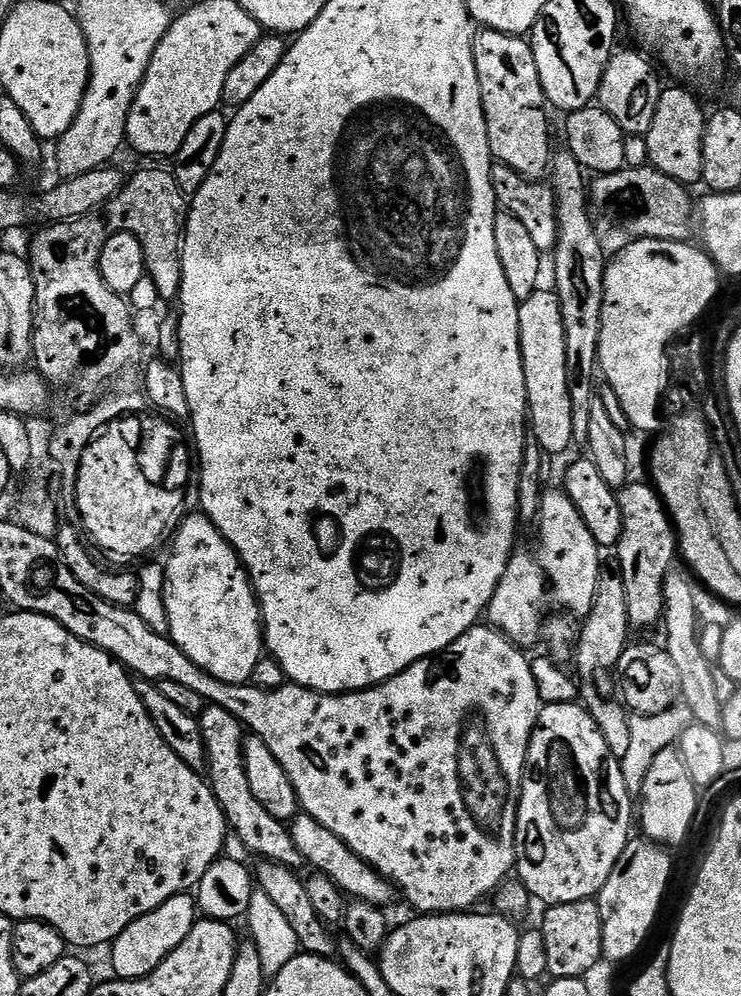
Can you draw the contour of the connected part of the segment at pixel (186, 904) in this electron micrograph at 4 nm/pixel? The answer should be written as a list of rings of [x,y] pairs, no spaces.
[[[181,894],[162,902],[158,910],[150,910],[150,914],[142,914],[110,945],[112,951],[112,968],[122,980],[140,980],[148,976],[160,965],[190,934],[198,919],[198,905],[195,895]]]

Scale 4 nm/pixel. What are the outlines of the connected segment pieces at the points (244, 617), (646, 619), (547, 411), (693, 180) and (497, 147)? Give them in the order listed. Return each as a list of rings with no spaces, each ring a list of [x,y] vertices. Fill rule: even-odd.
[[[203,514],[185,515],[174,533],[171,548],[172,553],[164,564],[168,635],[182,650],[182,654],[186,654],[190,662],[202,666],[206,674],[222,678],[222,682],[231,684],[249,683],[254,674],[254,666],[258,666],[266,645],[260,618],[260,602],[256,599],[256,589],[252,587],[252,579],[248,576],[240,555],[230,546],[218,526],[214,526],[211,518]]]
[[[629,482],[619,489],[622,506],[622,538],[618,545],[618,563],[626,582],[626,606],[632,628],[659,625],[664,614],[663,586],[670,575],[672,559],[678,556],[678,537],[668,519],[660,495],[651,483]]]
[[[537,290],[530,298],[519,301],[518,330],[526,374],[530,436],[552,457],[573,447],[574,410],[570,406],[570,386],[566,382],[566,330],[562,326],[562,306],[555,291],[544,291]]]
[[[665,87],[658,98],[658,110],[654,110],[654,122],[650,122],[650,130],[646,137],[651,167],[674,178],[679,184],[699,185],[704,178],[702,142],[705,123],[706,112],[700,109],[699,102],[686,89]]]
[[[486,28],[473,35],[472,49],[474,66],[478,70],[478,86],[482,90],[482,110],[486,118],[493,161],[505,164],[527,180],[543,181],[552,163],[554,147],[552,148],[552,136],[548,133],[549,109],[546,107],[542,82],[538,78],[538,66],[534,62],[531,43],[524,36],[511,36]]]

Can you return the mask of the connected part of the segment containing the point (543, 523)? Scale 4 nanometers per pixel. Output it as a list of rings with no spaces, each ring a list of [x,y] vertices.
[[[563,490],[545,491],[536,526],[536,545],[533,548],[520,546],[513,551],[510,562],[506,566],[506,574],[502,574],[502,582],[498,582],[498,590],[494,590],[494,598],[488,603],[486,613],[487,623],[491,627],[503,634],[507,640],[511,640],[517,648],[525,650],[531,649],[531,644],[541,639],[542,629],[549,614],[557,610],[576,618],[590,614],[602,567],[602,559],[600,560],[602,550],[594,542],[590,530],[586,530],[586,522],[582,522],[582,514],[578,514],[574,502],[570,502],[570,498]]]

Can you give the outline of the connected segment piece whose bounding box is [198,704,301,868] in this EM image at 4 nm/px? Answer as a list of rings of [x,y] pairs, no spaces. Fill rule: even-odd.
[[[208,704],[198,717],[200,729],[202,730],[202,742],[206,742],[206,754],[208,763],[206,765],[206,779],[212,786],[212,793],[222,806],[224,816],[228,819],[228,827],[250,851],[260,860],[269,860],[275,864],[284,864],[287,868],[296,868],[301,863],[300,851],[294,846],[292,833],[287,823],[274,819],[270,814],[266,814],[266,809],[258,803],[258,798],[254,798],[254,793],[250,790],[250,782],[246,779],[246,762],[244,761],[244,737],[246,729],[230,710],[222,710],[222,706]]]

